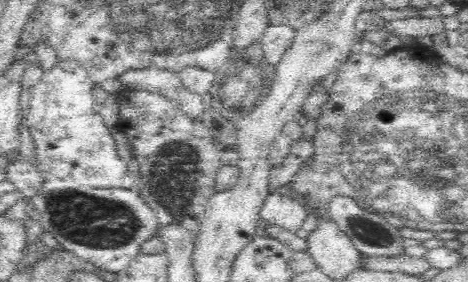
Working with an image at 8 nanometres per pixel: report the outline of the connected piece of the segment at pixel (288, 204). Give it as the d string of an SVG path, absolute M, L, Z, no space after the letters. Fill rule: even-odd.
M273 192L261 200L258 213L259 218L263 218L268 224L284 226L295 232L302 228L305 218L310 212L288 195Z

